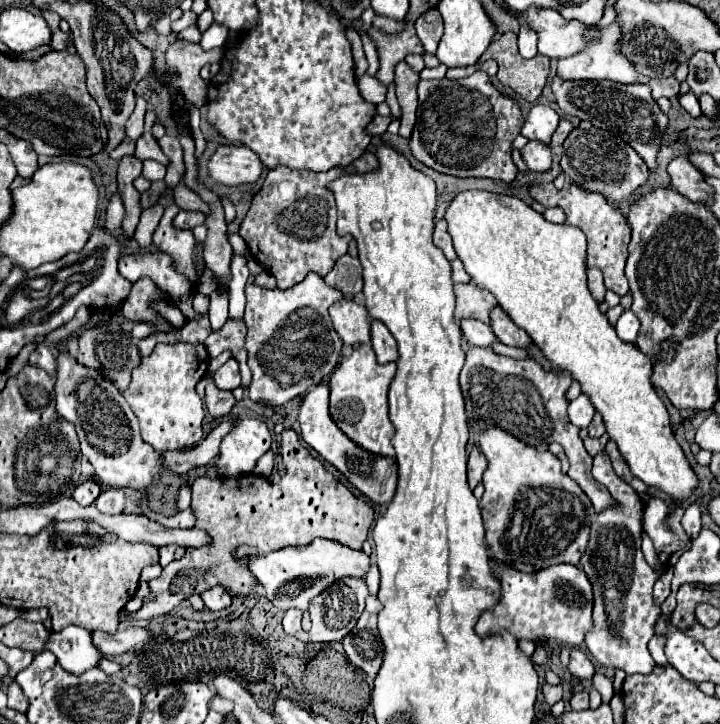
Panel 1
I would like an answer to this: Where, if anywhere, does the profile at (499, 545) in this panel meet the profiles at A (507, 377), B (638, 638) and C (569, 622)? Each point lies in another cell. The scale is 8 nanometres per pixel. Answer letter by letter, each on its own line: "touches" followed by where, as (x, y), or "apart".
A: touches (511, 434)
B: touches (588, 539)
C: touches (533, 571)

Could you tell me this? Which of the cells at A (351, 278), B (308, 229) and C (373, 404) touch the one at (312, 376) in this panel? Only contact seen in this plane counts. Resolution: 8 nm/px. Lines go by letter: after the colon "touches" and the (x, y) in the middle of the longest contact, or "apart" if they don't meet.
A: touches (334, 287)
B: touches (301, 281)
C: touches (337, 363)

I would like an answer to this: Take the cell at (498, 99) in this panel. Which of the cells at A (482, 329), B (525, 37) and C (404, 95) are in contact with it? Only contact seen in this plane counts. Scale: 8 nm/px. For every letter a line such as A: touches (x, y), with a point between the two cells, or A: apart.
A: apart
B: apart
C: touches (417, 108)

